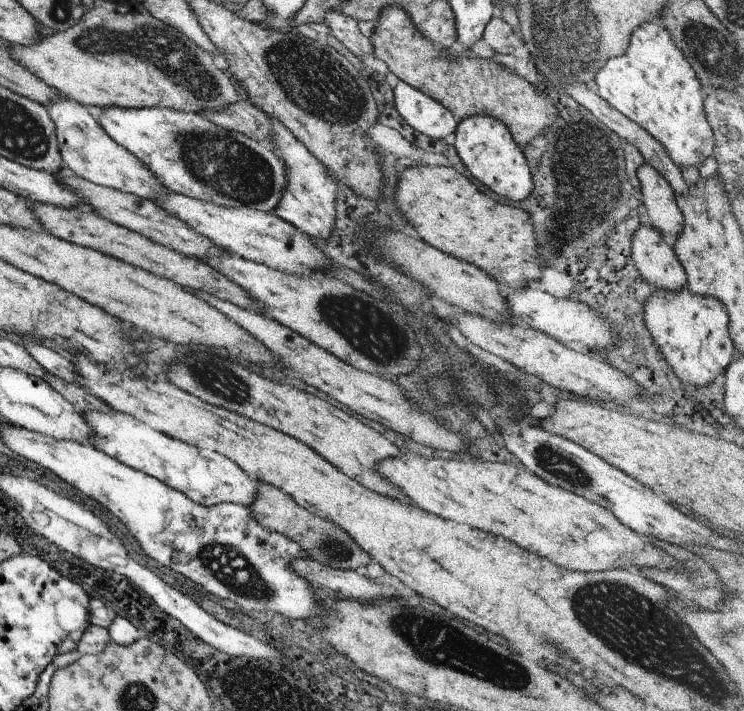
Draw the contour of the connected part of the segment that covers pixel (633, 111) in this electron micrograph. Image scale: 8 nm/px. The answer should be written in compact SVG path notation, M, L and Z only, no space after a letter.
M660 22L639 24L631 32L623 56L613 56L603 62L595 84L595 94L651 134L675 166L698 168L712 154L714 141L704 112L701 84Z

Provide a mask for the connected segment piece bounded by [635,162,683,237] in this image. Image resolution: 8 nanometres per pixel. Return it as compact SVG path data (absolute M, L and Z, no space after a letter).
M643 162L637 172L639 180L639 197L643 216L648 218L648 224L659 234L679 236L683 228L682 214L667 180L647 162Z

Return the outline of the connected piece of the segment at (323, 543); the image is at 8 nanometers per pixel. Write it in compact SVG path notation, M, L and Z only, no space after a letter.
M257 483L255 500L248 508L251 510L251 516L253 516L253 520L257 524L267 530L283 534L283 536L298 544L301 550L307 552L308 556L311 556L311 559L318 563L325 564L332 569L343 570L354 570L359 566L366 567L368 565L369 556L365 552L361 552L361 548L339 526L335 526L329 520L323 520L323 518L307 512L298 504L295 504L291 496L270 484Z

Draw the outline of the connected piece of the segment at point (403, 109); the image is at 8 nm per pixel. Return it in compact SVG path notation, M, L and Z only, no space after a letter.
M398 80L393 88L395 110L399 116L417 132L433 140L443 138L456 131L458 121L439 102Z

